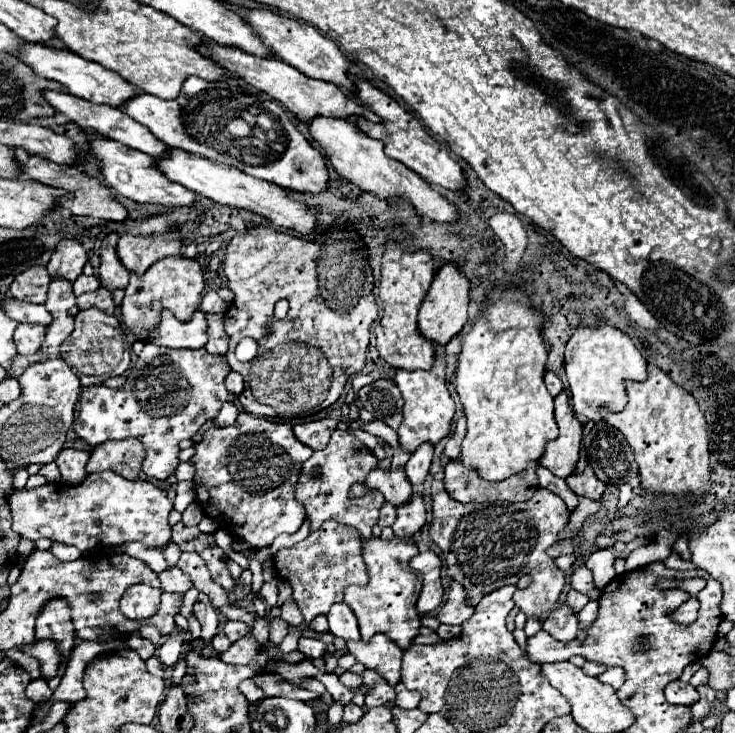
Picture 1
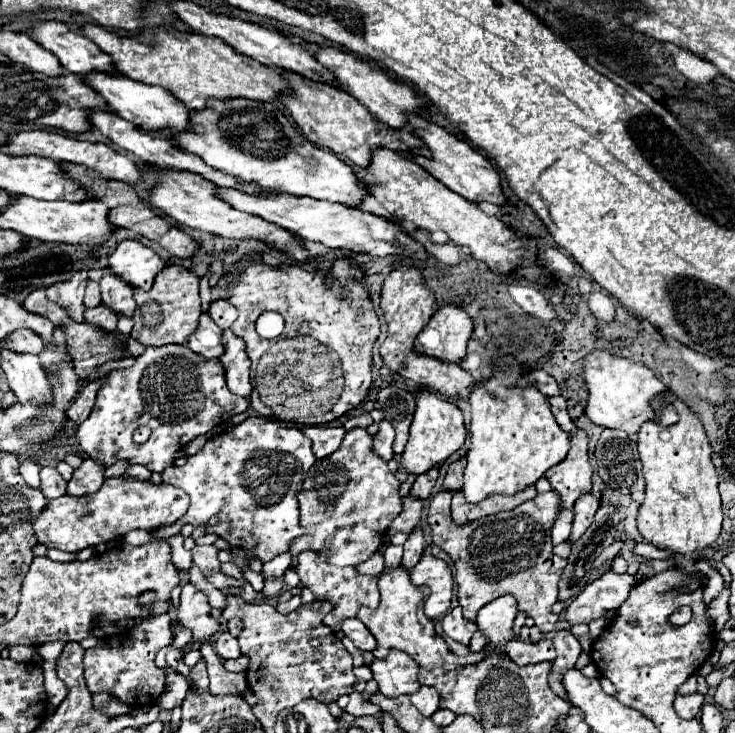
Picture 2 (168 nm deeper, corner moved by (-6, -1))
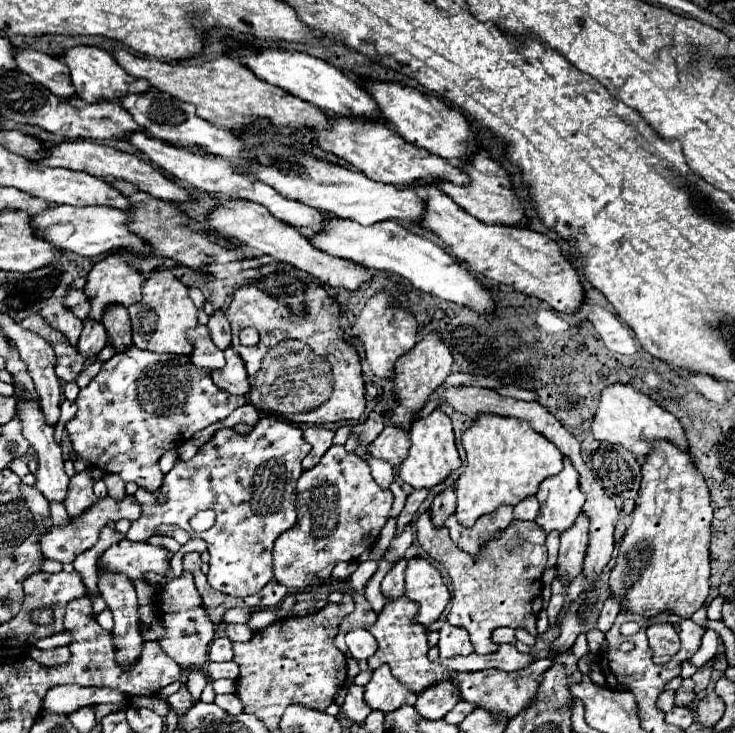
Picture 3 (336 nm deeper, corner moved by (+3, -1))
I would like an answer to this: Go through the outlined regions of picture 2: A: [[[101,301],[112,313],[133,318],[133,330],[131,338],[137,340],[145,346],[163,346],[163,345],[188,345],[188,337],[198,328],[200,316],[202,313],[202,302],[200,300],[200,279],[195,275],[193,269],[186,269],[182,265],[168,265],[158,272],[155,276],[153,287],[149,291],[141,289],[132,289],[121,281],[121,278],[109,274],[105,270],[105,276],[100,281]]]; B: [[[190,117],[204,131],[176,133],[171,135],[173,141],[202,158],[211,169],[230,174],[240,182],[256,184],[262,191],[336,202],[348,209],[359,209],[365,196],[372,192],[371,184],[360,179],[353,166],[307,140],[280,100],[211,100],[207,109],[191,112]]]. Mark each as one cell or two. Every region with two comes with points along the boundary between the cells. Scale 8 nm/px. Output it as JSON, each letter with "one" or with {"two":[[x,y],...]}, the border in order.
{"A":{"two":[[134,289],[133,298],[135,306],[132,317]]},"B":"one"}

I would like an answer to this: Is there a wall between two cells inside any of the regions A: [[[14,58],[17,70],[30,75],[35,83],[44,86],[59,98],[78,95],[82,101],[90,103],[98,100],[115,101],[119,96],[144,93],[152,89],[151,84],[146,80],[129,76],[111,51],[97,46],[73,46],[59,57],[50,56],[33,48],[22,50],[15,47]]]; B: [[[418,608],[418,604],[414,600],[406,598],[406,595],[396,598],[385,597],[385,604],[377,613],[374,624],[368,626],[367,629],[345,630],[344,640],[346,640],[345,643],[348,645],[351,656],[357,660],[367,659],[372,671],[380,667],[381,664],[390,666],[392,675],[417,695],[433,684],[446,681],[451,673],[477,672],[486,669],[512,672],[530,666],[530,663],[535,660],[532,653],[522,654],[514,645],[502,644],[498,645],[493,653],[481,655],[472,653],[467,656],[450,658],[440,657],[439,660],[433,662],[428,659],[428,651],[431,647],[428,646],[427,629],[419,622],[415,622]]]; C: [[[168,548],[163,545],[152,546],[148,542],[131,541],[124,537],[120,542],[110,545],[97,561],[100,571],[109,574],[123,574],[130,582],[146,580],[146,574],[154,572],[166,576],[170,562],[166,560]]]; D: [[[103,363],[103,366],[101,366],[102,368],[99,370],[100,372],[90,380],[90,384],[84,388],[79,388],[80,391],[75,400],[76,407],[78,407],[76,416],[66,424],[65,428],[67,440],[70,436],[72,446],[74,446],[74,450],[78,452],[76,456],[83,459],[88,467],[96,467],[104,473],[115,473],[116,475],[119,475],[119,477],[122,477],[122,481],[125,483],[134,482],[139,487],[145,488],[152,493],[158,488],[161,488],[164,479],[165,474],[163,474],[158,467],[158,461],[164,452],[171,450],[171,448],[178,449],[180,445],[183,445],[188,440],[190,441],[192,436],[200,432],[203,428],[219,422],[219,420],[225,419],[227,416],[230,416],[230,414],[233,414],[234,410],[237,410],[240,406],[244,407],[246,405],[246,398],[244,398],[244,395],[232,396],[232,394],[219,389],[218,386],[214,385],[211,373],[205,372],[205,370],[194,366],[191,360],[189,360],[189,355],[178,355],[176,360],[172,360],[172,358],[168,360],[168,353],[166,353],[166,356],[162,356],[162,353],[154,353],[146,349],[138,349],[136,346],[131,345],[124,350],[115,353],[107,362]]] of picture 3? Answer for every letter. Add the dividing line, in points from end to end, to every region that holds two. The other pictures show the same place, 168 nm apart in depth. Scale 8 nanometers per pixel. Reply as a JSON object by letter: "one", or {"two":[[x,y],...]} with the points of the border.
{"A":{"two":[[59,56],[68,69],[75,94]]},"B":{"two":[[367,629],[367,632],[377,643],[377,648],[367,659]]},"C":"one","D":"one"}

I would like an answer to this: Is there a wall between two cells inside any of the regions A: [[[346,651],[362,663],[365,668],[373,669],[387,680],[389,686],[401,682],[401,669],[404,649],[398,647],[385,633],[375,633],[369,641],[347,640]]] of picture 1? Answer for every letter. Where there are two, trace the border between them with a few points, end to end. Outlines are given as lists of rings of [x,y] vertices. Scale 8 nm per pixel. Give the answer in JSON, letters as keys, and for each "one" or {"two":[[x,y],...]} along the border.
{"A":"one"}

